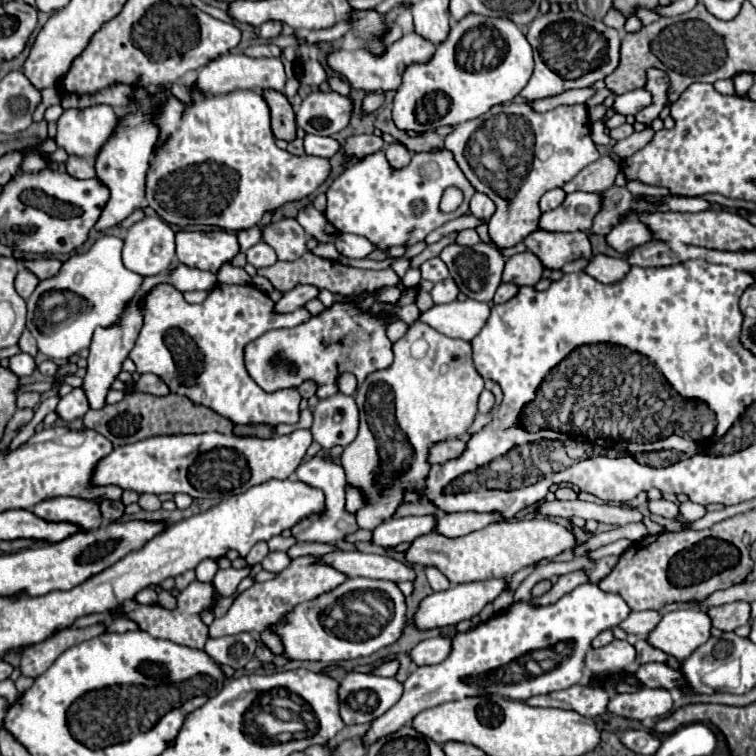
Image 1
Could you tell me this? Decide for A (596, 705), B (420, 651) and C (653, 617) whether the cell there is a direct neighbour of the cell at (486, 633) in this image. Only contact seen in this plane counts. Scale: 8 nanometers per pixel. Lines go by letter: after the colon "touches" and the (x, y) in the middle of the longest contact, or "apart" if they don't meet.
A: touches (554, 690)
B: touches (442, 660)
C: touches (624, 618)

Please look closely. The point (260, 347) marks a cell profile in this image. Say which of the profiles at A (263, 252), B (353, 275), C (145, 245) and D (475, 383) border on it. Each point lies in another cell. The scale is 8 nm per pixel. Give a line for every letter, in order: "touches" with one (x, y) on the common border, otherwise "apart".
A: apart
B: touches (368, 290)
C: apart
D: touches (382, 368)

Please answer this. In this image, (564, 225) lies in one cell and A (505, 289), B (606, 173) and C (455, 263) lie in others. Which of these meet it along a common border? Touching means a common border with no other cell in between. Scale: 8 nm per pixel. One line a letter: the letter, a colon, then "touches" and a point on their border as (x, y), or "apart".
A: apart
B: touches (583, 190)
C: apart

